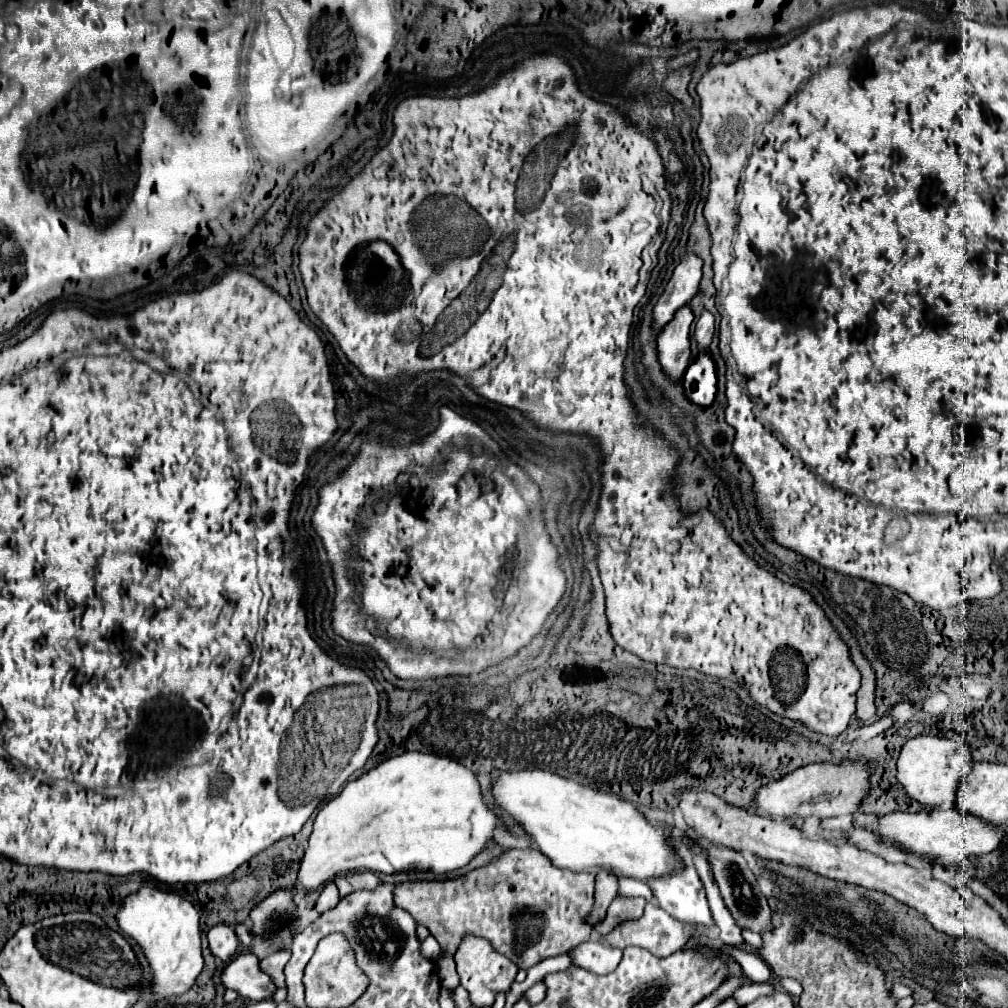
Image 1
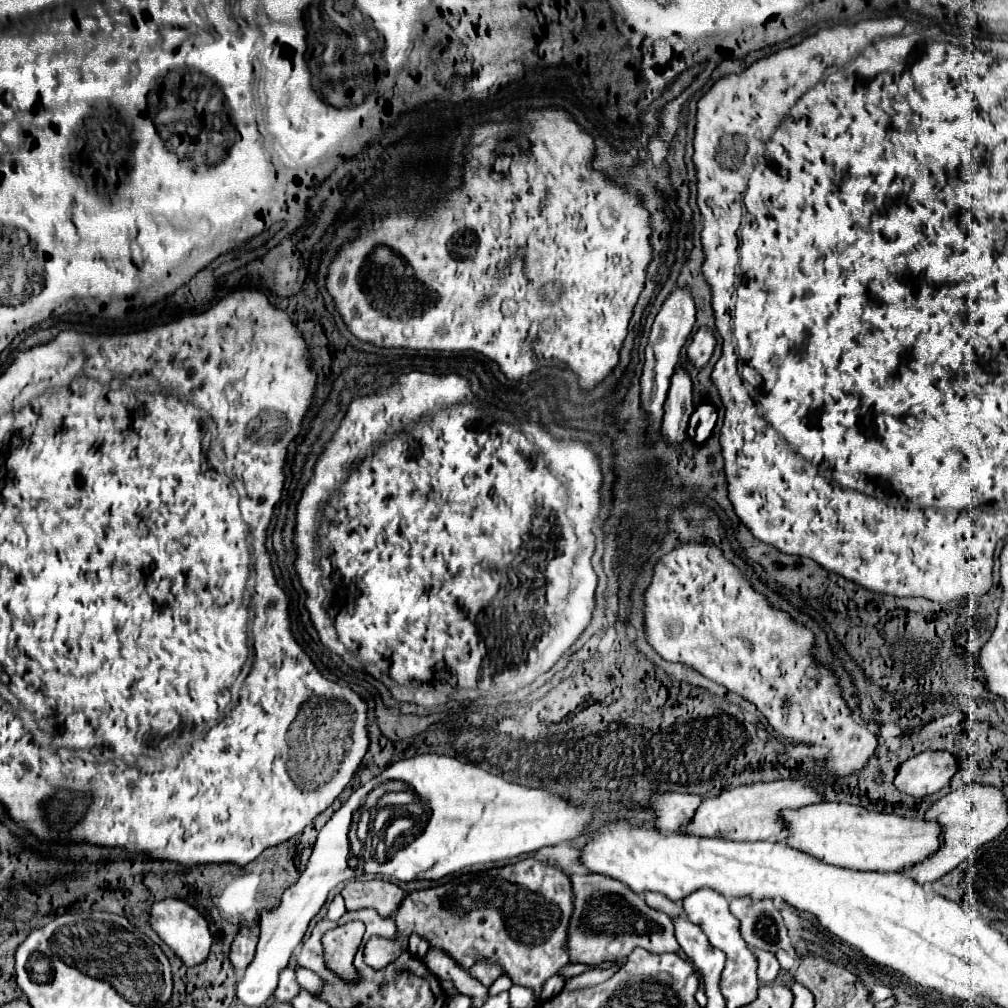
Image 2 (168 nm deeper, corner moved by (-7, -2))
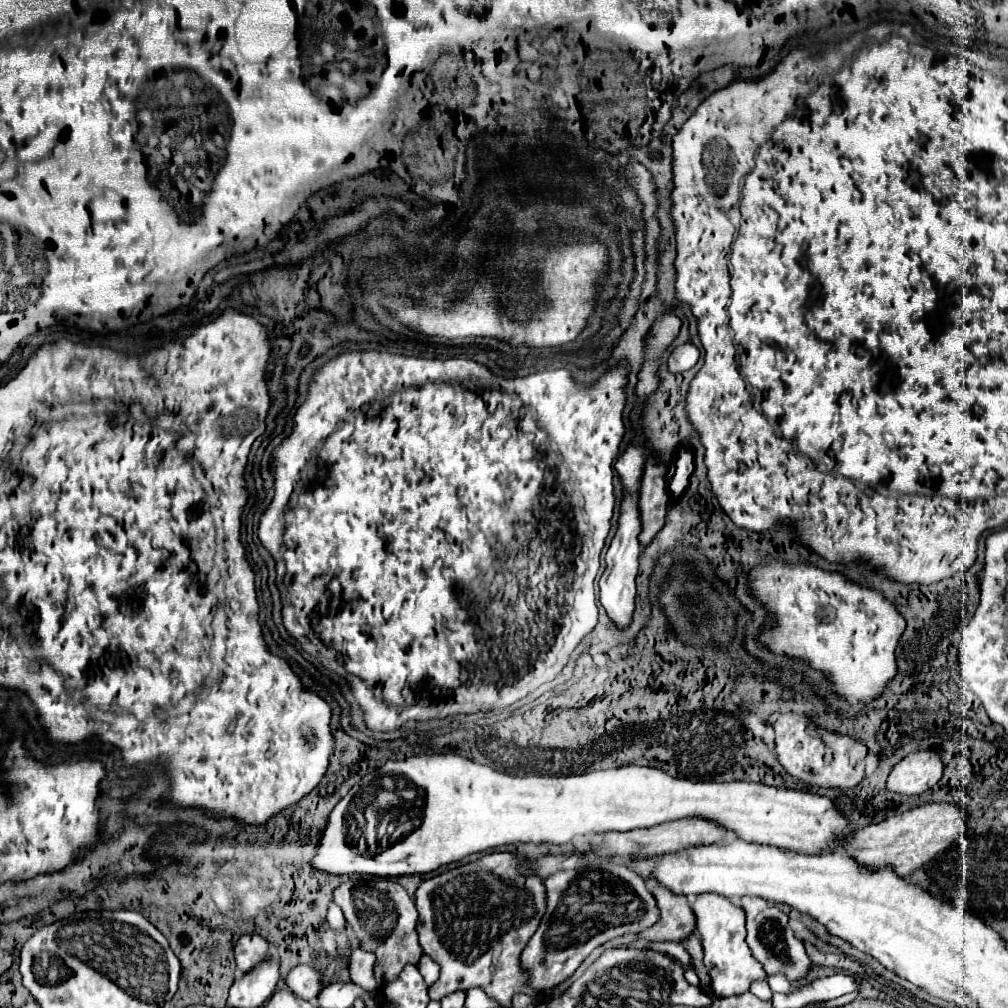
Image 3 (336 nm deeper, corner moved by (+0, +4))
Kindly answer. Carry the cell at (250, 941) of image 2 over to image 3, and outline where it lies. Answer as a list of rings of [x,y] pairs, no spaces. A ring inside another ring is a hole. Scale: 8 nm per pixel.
[[[244,935],[234,947],[234,957],[236,957],[238,969],[248,973],[258,963],[270,959],[270,943],[260,935]]]

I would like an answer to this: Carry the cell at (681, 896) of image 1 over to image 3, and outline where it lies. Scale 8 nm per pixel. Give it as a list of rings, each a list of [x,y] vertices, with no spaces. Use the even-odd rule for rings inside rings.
[[[702,893],[694,905],[696,913],[696,929],[704,949],[704,963],[708,967],[708,975],[712,979],[716,995],[730,997],[742,995],[750,989],[752,981],[766,979],[766,971],[752,955],[746,943],[746,915],[740,907],[730,903],[730,899],[716,893]]]

